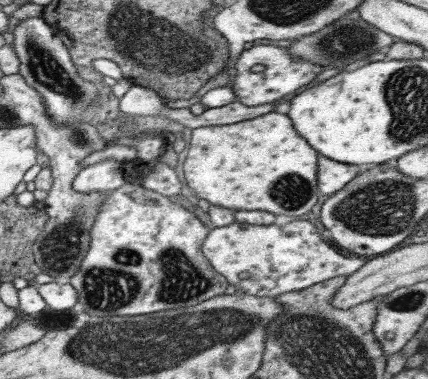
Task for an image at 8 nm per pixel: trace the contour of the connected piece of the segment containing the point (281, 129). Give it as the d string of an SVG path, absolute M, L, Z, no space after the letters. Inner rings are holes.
M284 110L234 124L193 128L182 164L184 180L196 198L231 211L266 211L300 216L318 200L318 154L300 138Z

